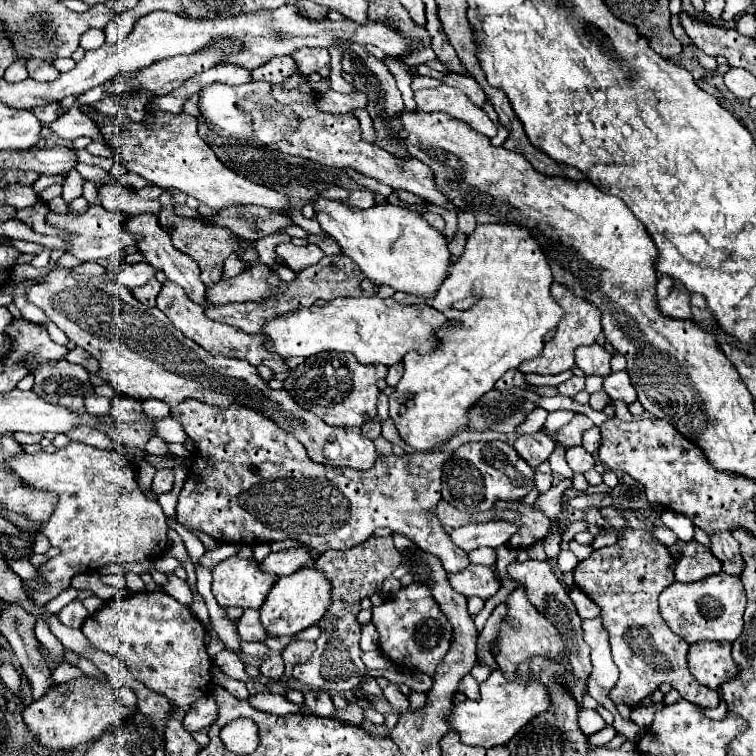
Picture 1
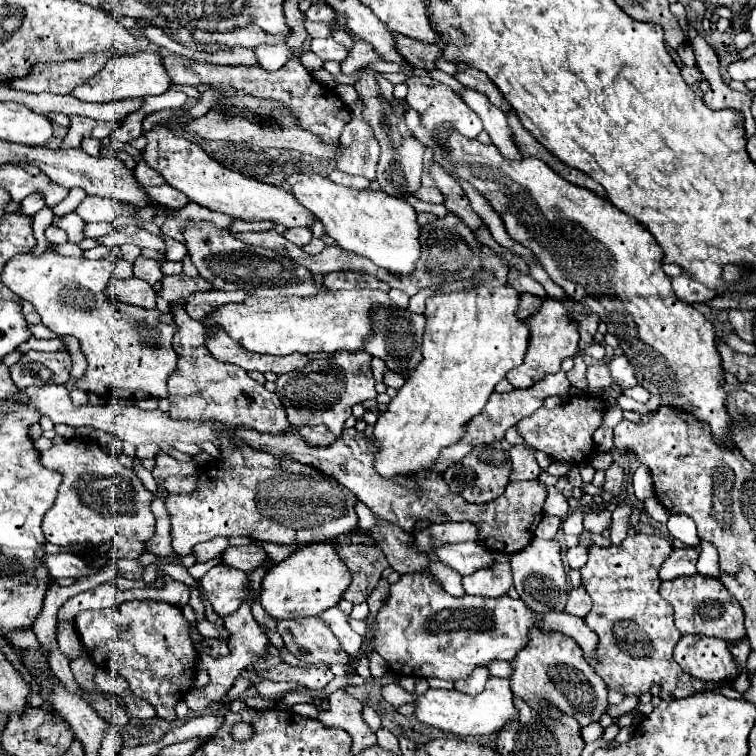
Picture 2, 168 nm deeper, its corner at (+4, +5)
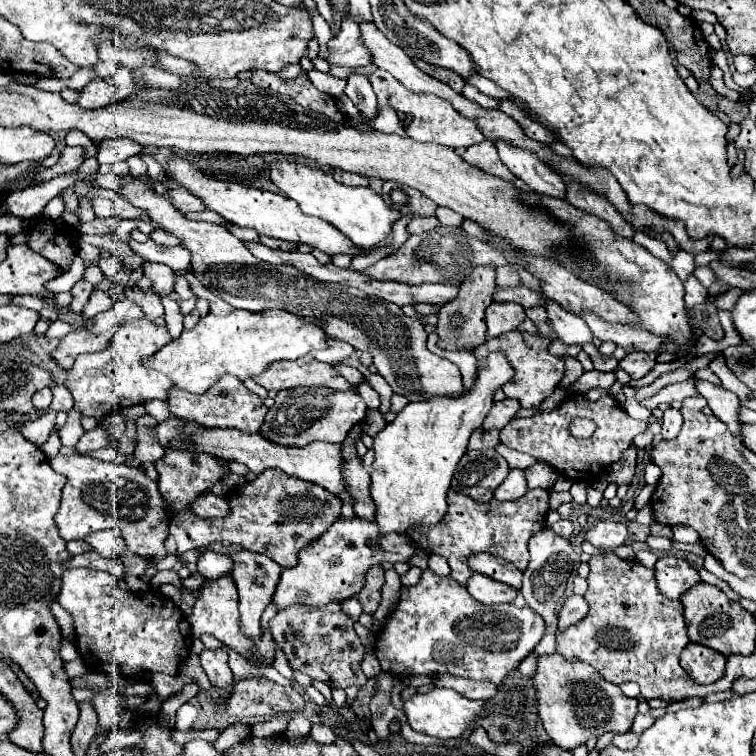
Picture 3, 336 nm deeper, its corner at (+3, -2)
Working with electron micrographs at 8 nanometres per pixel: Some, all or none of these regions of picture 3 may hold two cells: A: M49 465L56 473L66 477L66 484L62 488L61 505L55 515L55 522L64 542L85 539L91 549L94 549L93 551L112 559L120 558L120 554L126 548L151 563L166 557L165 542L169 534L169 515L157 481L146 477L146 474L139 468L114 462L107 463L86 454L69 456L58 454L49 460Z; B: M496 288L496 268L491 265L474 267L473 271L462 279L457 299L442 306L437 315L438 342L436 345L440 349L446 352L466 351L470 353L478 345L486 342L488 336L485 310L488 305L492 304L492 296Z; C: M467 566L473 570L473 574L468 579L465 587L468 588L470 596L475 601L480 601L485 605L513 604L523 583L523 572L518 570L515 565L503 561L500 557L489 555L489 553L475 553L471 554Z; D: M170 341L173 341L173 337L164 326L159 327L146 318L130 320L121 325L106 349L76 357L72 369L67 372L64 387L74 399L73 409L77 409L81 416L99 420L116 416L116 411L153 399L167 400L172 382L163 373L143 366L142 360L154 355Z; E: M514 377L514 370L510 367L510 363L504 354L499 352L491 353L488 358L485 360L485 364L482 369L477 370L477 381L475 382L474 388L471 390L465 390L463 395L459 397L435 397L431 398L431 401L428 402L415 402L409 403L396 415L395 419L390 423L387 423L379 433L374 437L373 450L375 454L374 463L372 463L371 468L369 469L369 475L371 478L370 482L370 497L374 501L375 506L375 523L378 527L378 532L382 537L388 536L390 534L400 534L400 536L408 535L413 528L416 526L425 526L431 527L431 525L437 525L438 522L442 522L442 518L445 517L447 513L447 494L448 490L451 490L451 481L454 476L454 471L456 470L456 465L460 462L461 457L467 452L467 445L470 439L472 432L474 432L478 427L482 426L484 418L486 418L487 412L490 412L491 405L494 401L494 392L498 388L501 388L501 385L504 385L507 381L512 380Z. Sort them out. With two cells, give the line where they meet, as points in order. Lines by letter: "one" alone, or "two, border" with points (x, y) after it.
A: two, border (84, 538), (91, 532), (111, 528), (121, 535), (126, 547)
B: one
C: two, border (473, 572), (486, 574), (518, 590)
D: one
E: one

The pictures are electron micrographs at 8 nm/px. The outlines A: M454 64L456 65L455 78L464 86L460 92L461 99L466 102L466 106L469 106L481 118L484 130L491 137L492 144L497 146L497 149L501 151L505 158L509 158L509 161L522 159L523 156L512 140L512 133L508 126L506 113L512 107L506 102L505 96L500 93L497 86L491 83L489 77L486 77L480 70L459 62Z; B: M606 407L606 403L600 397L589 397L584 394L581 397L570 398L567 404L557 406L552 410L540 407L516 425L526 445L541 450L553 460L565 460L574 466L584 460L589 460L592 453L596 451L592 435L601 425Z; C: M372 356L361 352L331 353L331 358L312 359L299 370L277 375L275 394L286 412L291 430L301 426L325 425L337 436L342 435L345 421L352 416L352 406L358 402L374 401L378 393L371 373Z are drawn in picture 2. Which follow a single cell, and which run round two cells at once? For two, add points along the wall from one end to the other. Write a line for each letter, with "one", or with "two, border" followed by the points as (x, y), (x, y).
A: two, border (464, 87), (469, 86), (480, 91), (505, 113)
B: one
C: one

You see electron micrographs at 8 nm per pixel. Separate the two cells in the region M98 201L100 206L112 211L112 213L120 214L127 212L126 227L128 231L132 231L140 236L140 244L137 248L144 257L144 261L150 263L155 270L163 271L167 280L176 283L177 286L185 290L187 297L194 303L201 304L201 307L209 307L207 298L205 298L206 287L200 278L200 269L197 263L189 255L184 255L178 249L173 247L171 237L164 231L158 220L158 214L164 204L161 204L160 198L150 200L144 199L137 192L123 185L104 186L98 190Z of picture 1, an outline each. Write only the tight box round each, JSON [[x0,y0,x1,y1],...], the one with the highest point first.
[[98,184,164,217],[126,213,209,307]]

